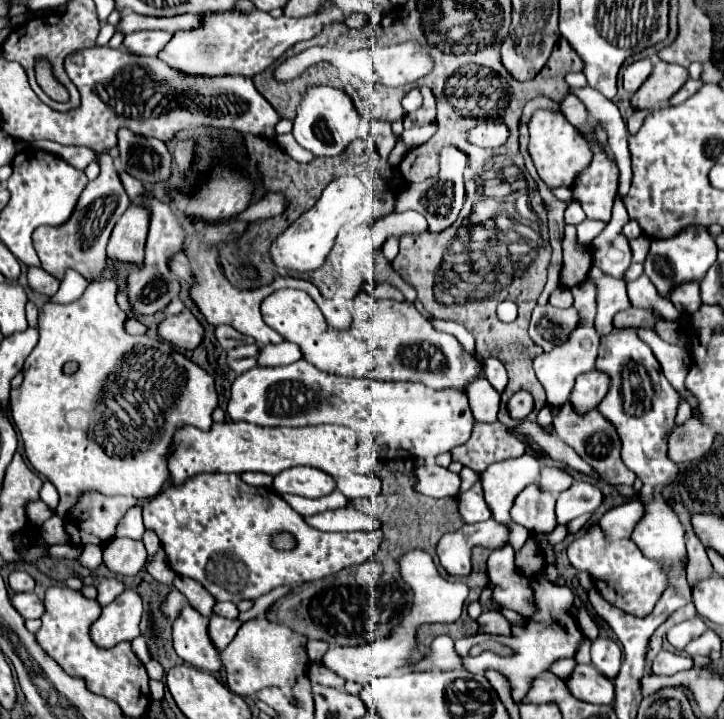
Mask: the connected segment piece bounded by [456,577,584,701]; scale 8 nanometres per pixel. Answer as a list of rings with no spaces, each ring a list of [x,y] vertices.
[[[538,577],[532,581],[532,587],[536,591],[536,607],[538,607],[538,613],[534,617],[528,619],[526,627],[512,627],[512,635],[510,637],[496,637],[500,643],[506,643],[510,645],[516,655],[512,657],[500,657],[492,651],[482,651],[478,657],[472,657],[468,651],[472,645],[476,645],[476,637],[466,637],[466,639],[458,639],[456,641],[456,651],[460,653],[460,657],[464,659],[464,668],[466,671],[472,671],[472,673],[482,673],[486,669],[496,669],[500,673],[504,673],[510,683],[512,683],[512,697],[516,701],[522,701],[524,693],[528,693],[530,689],[530,681],[534,677],[538,677],[542,671],[548,671],[548,667],[560,659],[560,657],[574,657],[578,647],[580,647],[580,641],[582,641],[582,631],[578,629],[578,623],[576,619],[572,617],[570,613],[570,605],[572,605],[572,591],[568,587],[558,587],[550,581],[546,581],[544,577]]]

